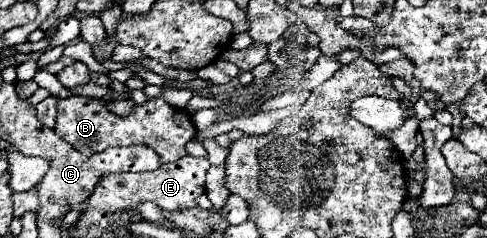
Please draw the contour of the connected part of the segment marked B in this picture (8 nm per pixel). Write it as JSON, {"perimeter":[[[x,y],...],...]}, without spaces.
{"perimeter":[[[82,95],[58,99],[58,115],[54,131],[74,149],[86,153],[86,157],[90,157],[90,153],[102,153],[108,147],[128,147],[128,145],[152,147],[158,153],[161,164],[178,161],[184,155],[188,155],[186,143],[194,137],[196,127],[192,123],[192,115],[186,109],[174,109],[164,99],[154,97],[148,99],[144,105],[134,105],[130,115],[120,117],[108,109],[108,103],[100,101],[112,99],[82,97]]]}

